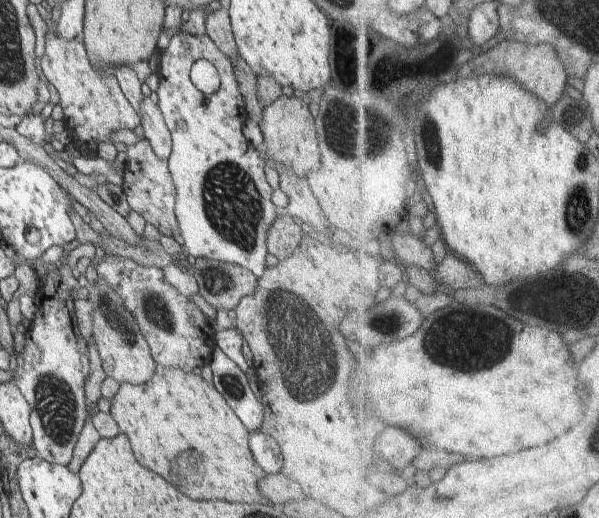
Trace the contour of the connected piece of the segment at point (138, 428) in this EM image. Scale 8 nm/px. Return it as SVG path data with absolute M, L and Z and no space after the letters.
M157 364L154 376L141 385L130 383L120 384L118 393L113 397L111 412L119 429L130 439L136 460L141 462L174 462L178 454L186 450L196 450L200 456L210 458L210 462L202 462L206 468L206 482L208 486L202 488L200 500L228 500L228 502L262 502L268 500L258 490L258 480L266 476L265 470L256 462L249 447L250 431L226 402L223 394L206 381L192 372L183 371L180 367L165 367Z

